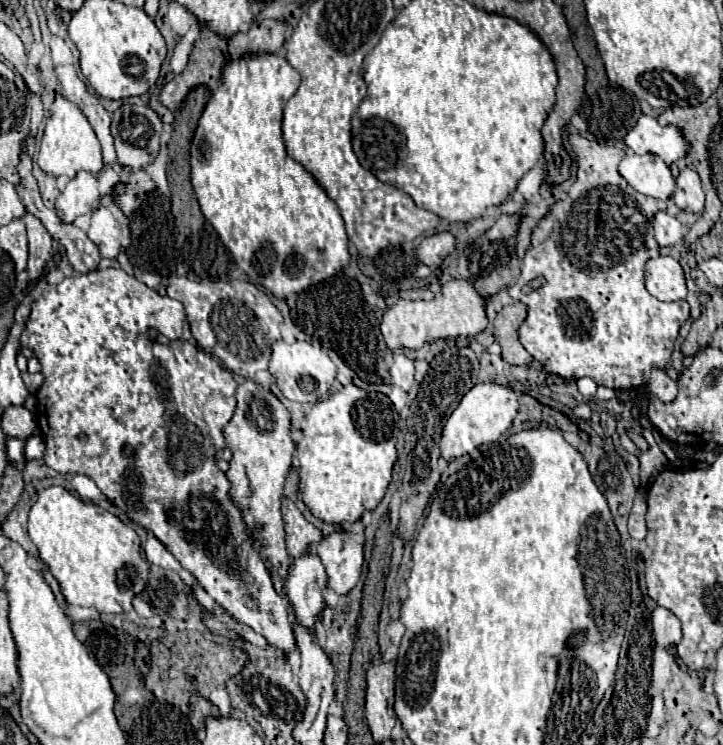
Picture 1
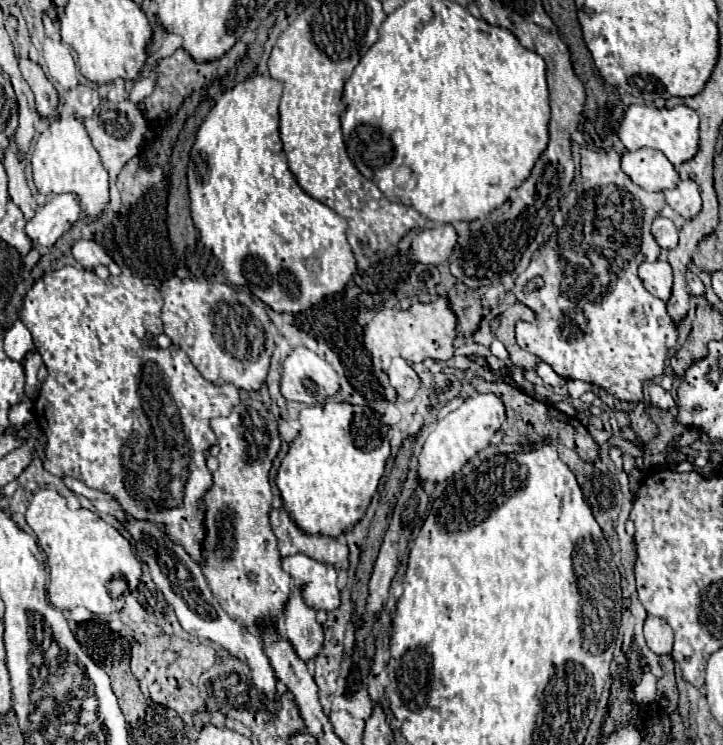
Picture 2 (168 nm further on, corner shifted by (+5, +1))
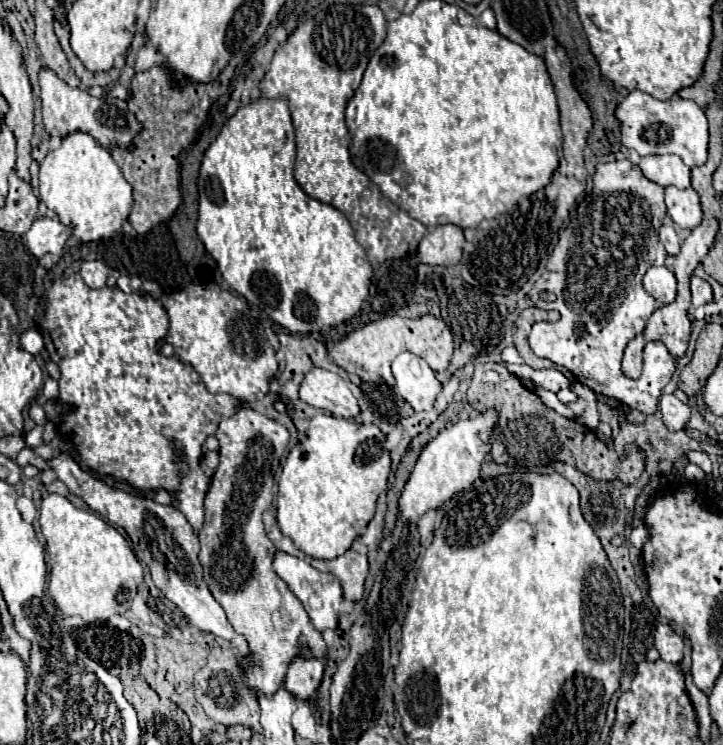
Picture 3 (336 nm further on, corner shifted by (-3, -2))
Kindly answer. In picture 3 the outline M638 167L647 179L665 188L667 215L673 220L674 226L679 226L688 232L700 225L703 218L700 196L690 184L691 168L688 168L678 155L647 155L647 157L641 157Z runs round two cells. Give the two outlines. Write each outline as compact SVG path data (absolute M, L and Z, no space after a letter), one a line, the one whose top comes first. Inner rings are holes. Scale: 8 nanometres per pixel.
M647 155L638 163L642 173L653 183L665 187L688 189L691 187L691 168L678 155Z
M665 187L665 204L667 215L673 220L674 226L688 232L700 225L703 218L702 205L700 196L693 187Z

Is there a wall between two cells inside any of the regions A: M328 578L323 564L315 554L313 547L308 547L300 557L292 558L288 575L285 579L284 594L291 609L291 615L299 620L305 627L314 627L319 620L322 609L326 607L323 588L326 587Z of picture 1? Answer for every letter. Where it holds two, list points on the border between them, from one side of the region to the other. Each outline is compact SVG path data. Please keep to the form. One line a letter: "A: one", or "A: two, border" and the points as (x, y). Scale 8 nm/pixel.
A: one

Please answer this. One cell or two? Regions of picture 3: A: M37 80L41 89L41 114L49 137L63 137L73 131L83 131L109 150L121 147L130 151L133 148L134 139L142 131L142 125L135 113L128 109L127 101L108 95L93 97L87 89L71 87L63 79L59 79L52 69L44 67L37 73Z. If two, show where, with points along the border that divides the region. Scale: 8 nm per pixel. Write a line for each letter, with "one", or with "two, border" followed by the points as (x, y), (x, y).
A: one

